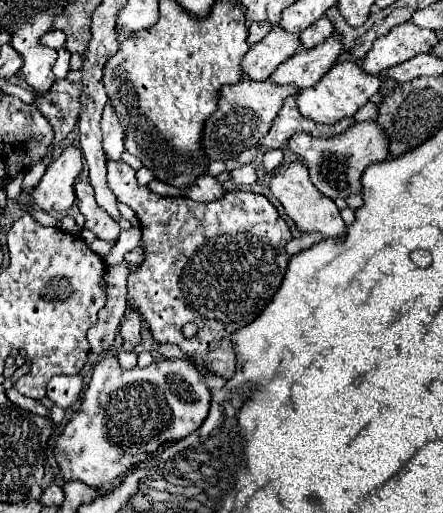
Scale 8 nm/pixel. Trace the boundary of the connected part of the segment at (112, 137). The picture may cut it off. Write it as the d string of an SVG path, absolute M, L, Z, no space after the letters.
M106 103L102 113L102 133L104 133L104 153L110 159L120 159L124 151L124 129L114 113L114 107Z

